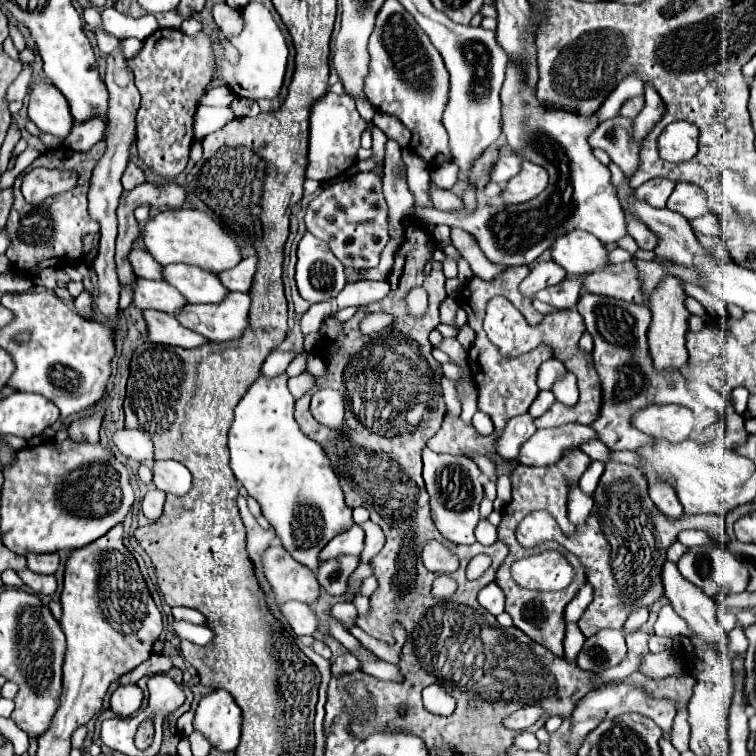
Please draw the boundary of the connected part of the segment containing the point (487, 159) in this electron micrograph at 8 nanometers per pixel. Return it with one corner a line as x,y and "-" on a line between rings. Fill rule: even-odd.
490,146
490,148
482,154
482,158
478,160
478,164
474,164
474,168
472,168
472,172
470,172
468,182
476,184
476,186
478,186
478,190
482,190
482,188
486,186
486,182
488,182
490,168
492,168
492,164
494,164
494,160
496,160
496,158
498,158
498,148
496,148
496,146

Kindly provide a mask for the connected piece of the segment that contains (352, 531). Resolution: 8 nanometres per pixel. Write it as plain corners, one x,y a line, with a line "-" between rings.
352,524
352,528
348,528
346,532
334,536
320,552
320,560
328,560
328,558
338,558
342,554
356,554
360,556
362,552
362,542
364,542
364,532
358,524

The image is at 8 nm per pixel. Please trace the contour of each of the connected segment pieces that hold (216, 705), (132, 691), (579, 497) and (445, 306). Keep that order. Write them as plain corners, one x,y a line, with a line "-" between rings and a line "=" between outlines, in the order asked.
212,690
196,708
194,728
218,750
232,752
240,742
242,710
226,690
=
136,684
118,686
110,696
110,708
114,714
126,718
132,716
142,704
142,690
=
578,484
570,486
568,492
568,518
572,524
580,524
584,522
584,518
590,514
592,510
592,496
586,496
=
446,298
446,300
442,302
442,306
440,306
440,322
456,326
456,322
454,322
456,310
458,310
458,302
456,302
454,298

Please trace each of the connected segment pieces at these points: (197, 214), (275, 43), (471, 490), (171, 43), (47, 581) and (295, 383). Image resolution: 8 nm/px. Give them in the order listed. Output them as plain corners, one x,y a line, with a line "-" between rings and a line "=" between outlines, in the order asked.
176,208
176,210
164,210
156,214
154,218
146,222
142,240
146,250
152,254
152,258
162,266
182,262
182,264
192,264
202,270
218,274
218,272
234,268
242,260
238,246
234,242
234,236
200,210
=
250,2
246,8
242,8
242,20
244,20
242,32
228,38
228,42
238,50
240,58
236,64
230,64
226,58
222,58
218,68
220,78
240,98
274,98
280,92
286,72
286,60
288,60
286,40
278,24
274,22
272,14
268,12
268,8
264,8
258,2
=
430,448
422,450
422,462
424,462
424,482
430,494
432,520
438,532
454,544
474,544
476,542
474,528
480,520
478,506
484,494
478,466
466,456
436,454
=
156,30
144,40
142,50
128,60
128,68
134,72
136,88
142,94
142,104
136,114
138,156
154,174
164,180
174,180
186,168
194,140
192,124
198,98
214,74
210,38
204,32
186,36
180,30
=
30,568
18,570
18,576
22,578
22,582
34,592
34,594
52,594
56,590
56,578
54,576
44,576
38,572
32,572
=
307,371
302,372
298,376
288,379
288,387
290,392
306,392
302,379
312,379
312,387
316,385
316,378

